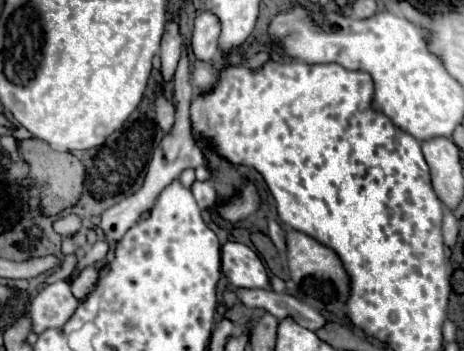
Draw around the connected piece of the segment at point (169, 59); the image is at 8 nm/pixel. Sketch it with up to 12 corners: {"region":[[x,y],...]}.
{"region":[[166,25],[160,49],[164,81],[174,75],[182,41],[180,25]]}

